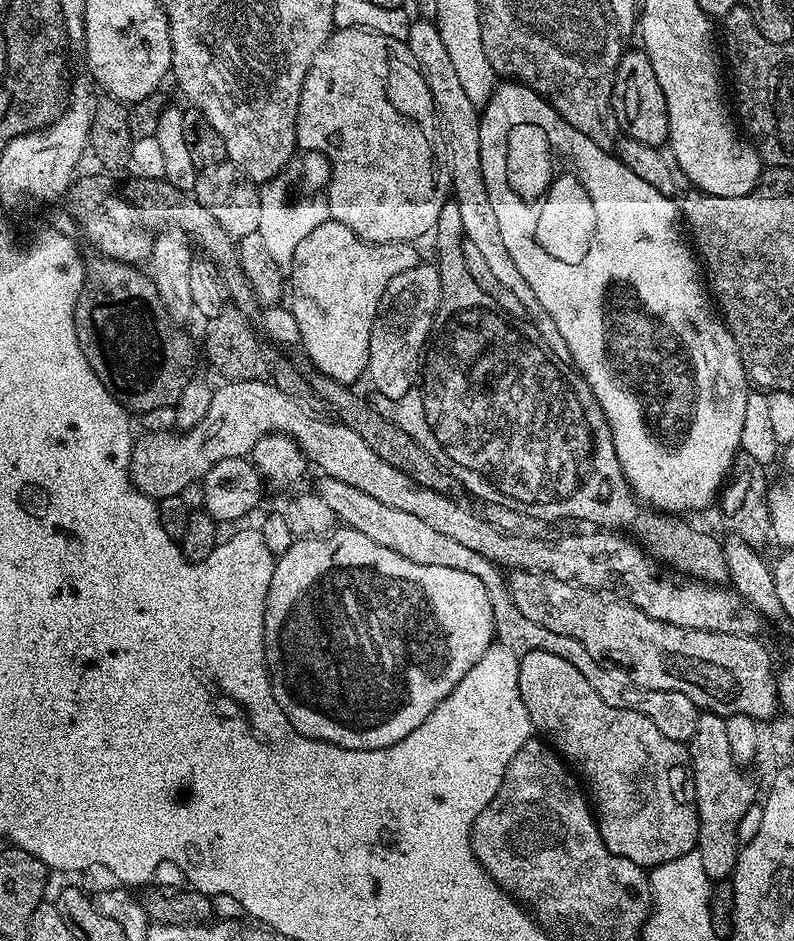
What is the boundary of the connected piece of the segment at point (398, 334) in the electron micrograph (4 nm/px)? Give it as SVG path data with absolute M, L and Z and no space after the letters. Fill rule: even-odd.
M421 262L415 264L410 270L402 270L398 278L390 278L390 286L380 299L380 305L374 318L374 326L370 330L370 354L368 355L367 379L372 379L372 384L388 399L395 402L411 390L416 382L420 357L424 354L424 346L428 343L432 334L432 323L436 317L436 311L440 305L440 271L435 263Z

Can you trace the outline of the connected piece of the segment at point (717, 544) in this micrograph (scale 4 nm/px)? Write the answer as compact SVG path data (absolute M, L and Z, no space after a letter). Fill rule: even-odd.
M668 514L664 520L652 520L652 516L640 516L640 520L636 520L636 528L631 532L641 545L646 546L646 551L653 560L661 565L669 564L677 573L683 574L685 577L694 580L703 580L705 584L723 585L728 580L728 567L726 566L726 558L724 557L724 547L721 541L715 540L708 532L703 532L700 528L695 528L692 524L687 524L687 519L679 518L677 515Z

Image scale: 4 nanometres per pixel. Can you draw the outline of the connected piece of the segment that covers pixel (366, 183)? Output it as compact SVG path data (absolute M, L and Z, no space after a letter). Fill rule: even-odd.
M336 28L333 31L331 38L322 46L322 50L318 50L318 54L312 60L312 65L308 67L306 78L302 82L302 94L298 98L298 118L296 119L296 146L297 149L304 152L321 152L325 158L332 164L332 180L326 189L326 199L328 202L328 214L331 219L336 220L342 226L346 226L350 230L354 230L354 234L358 234L360 240L365 240L367 244L402 244L405 242L419 241L419 236L424 236L429 231L430 233L435 229L438 222L438 214L442 214L442 206L450 198L450 189L452 186L452 179L448 173L448 160L444 156L444 143L440 141L440 130L436 126L436 111L434 110L434 102L430 90L426 86L426 78L422 78L422 74L416 68L416 59L414 54L410 54L407 43L398 38L390 38L381 32L373 32L371 28Z

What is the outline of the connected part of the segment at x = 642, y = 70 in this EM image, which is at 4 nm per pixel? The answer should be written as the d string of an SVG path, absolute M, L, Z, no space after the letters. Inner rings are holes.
M643 50L625 51L618 62L618 70L614 78L612 91L611 115L620 123L620 128L629 140L637 140L651 148L660 148L668 144L668 127L670 118L666 110L666 94L662 94L662 86L658 86L658 78L654 75L654 66L650 66L650 58Z

